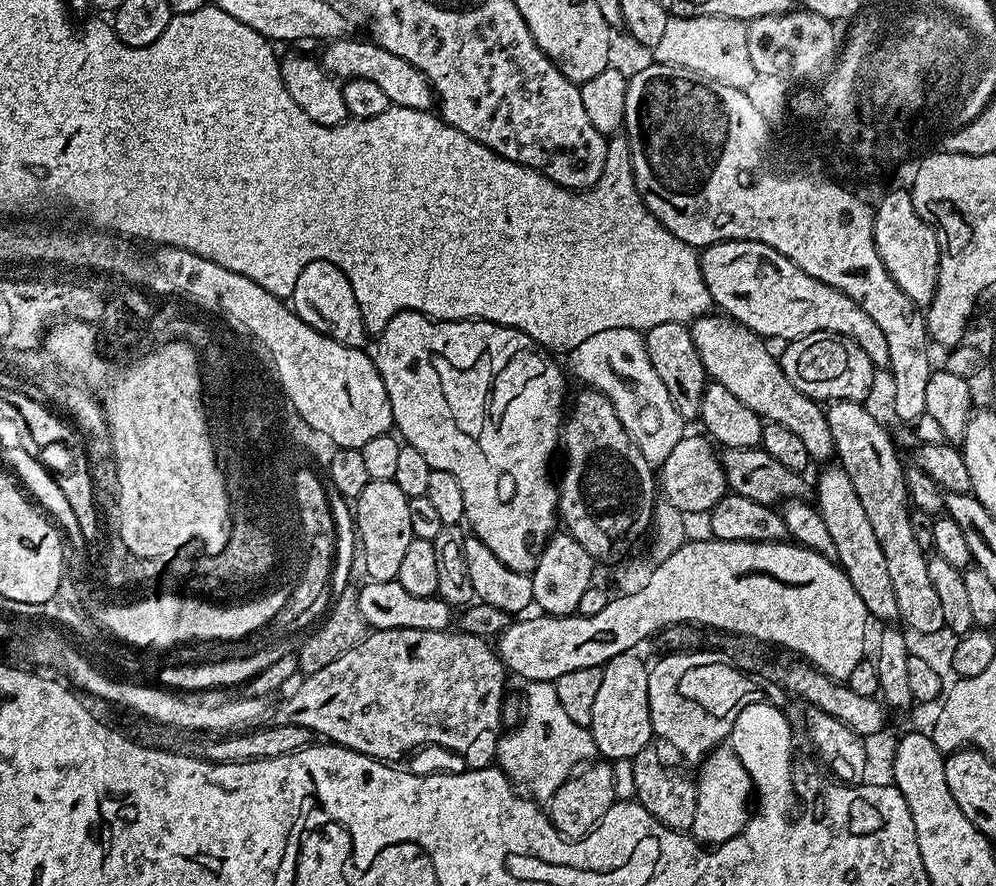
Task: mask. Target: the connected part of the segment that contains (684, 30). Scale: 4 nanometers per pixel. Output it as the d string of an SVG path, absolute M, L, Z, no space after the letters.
M682 16L669 19L662 42L654 49L657 64L676 64L701 72L711 80L726 82L735 88L747 89L751 80L757 79L750 53L746 50L747 23L743 20L727 20L721 16Z

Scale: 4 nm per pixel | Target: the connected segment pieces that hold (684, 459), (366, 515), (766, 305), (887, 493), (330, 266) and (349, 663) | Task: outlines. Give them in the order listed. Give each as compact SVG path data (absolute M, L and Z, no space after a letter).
M685 435L658 468L658 484L663 497L688 516L702 516L711 512L713 506L728 492L724 468L720 464L715 447L705 435L699 435Z
M369 480L362 492L354 497L358 552L361 557L364 555L364 572L368 580L396 579L402 557L414 538L410 530L409 499L392 480Z
M723 240L703 249L699 258L702 278L710 290L713 305L757 336L773 336L779 342L819 332L850 336L866 350L866 358L870 358L877 369L888 368L890 346L886 346L886 334L882 334L874 318L870 318L858 302L834 290L834 286L810 278L810 274L794 266L794 262L778 254L778 250L753 240Z
M837 400L827 405L830 434L836 447L835 459L839 467L850 474L850 482L854 482L854 491L866 510L870 526L874 526L874 535L878 537L878 546L882 546L894 594L898 597L900 620L924 636L931 632L943 633L942 606L938 603L934 585L928 580L928 556L925 549L918 546L908 517L905 461L900 461L891 434L864 407L863 403L854 400Z
M325 260L307 263L294 284L290 306L296 316L302 318L311 329L339 342L340 345L361 349L364 346L363 343L368 340L357 296L350 286L349 279L334 263Z
M405 628L381 632L372 630L362 642L358 642L358 646L354 646L354 650L346 650L346 654L342 654L342 658L334 658L330 666L322 666L322 670L304 676L301 684L273 710L270 720L278 726L306 726L306 730L310 730L325 741L340 744L358 754L373 756L376 760L385 762L400 762L407 752L412 752L415 748L437 744L440 748L449 748L450 751L465 756L468 759L469 769L487 768L495 761L496 747L500 741L502 729L505 727L503 720L503 708L506 701L504 676L506 677L506 669L504 663L500 661L500 653L485 637L471 636L459 630L406 630Z

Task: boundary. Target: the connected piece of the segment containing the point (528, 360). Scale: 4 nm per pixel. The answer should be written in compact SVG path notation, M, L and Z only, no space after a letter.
M405 310L399 312L384 327L375 344L376 349L371 349L370 352L371 358L376 362L376 368L386 386L386 394L392 407L392 422L403 443L414 446L414 450L418 450L418 454L426 458L431 468L446 470L446 474L454 474L454 478L458 478L458 486L462 486L464 520L471 535L486 542L486 546L490 546L491 552L494 553L494 558L498 558L498 562L506 562L510 570L531 574L536 568L536 559L539 558L540 551L547 544L548 537L553 535L555 528L552 527L558 524L560 494L554 483L554 476L552 480L551 474L548 473L548 467L552 464L552 451L555 448L559 449L562 444L562 421L566 416L563 370L552 361L555 359L547 351L541 350L525 332L501 324L491 324L485 320L434 320L421 312Z

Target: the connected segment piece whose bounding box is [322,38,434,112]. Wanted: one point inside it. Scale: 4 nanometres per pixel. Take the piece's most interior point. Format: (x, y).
(405, 86)

